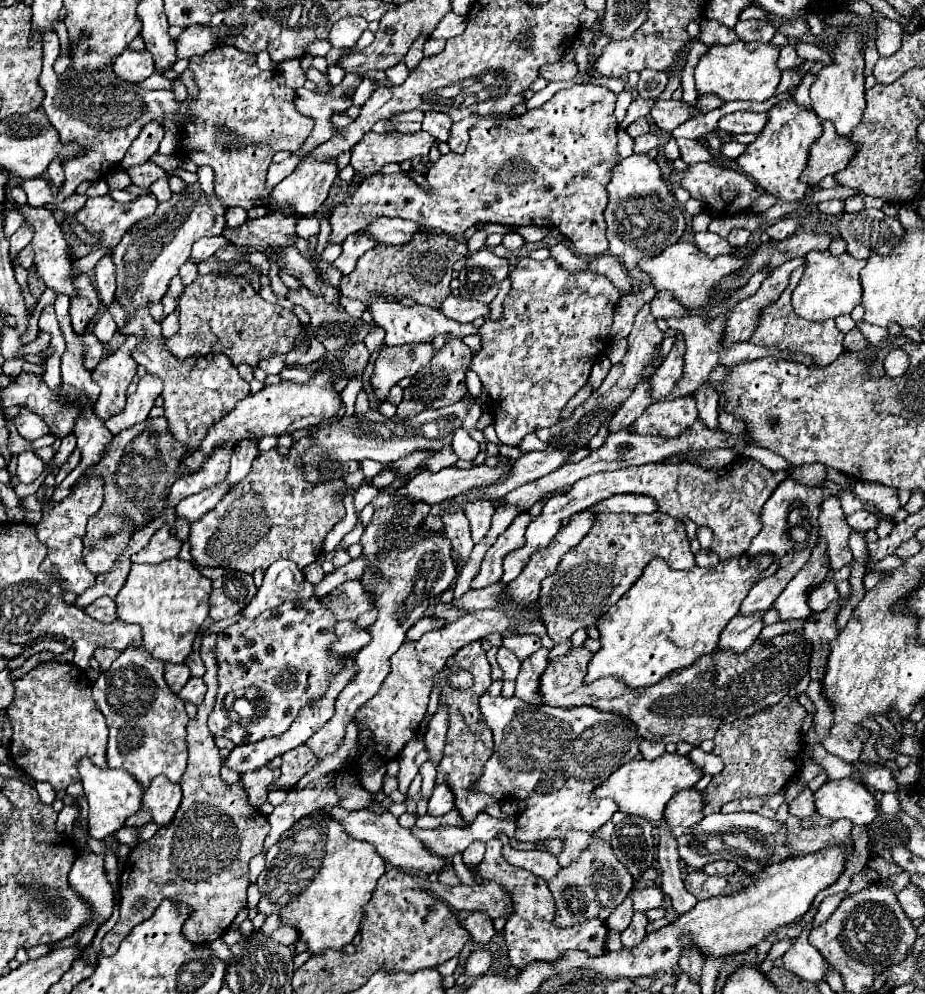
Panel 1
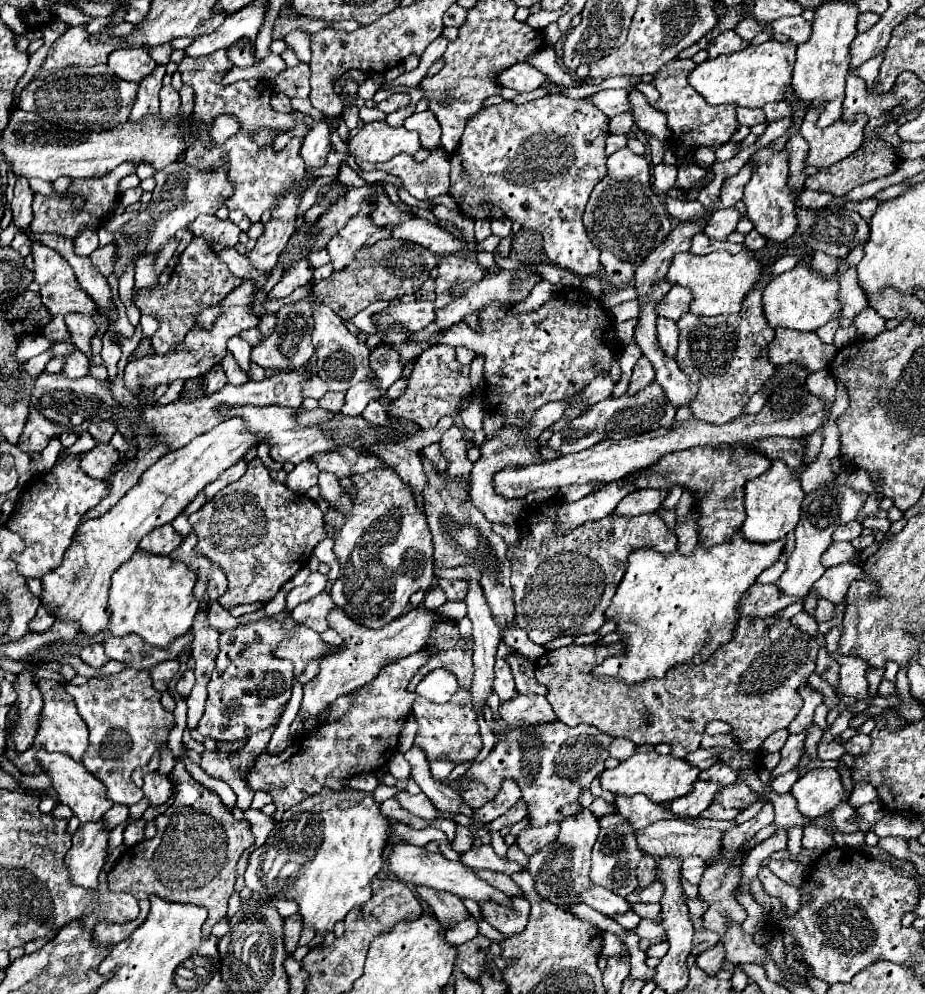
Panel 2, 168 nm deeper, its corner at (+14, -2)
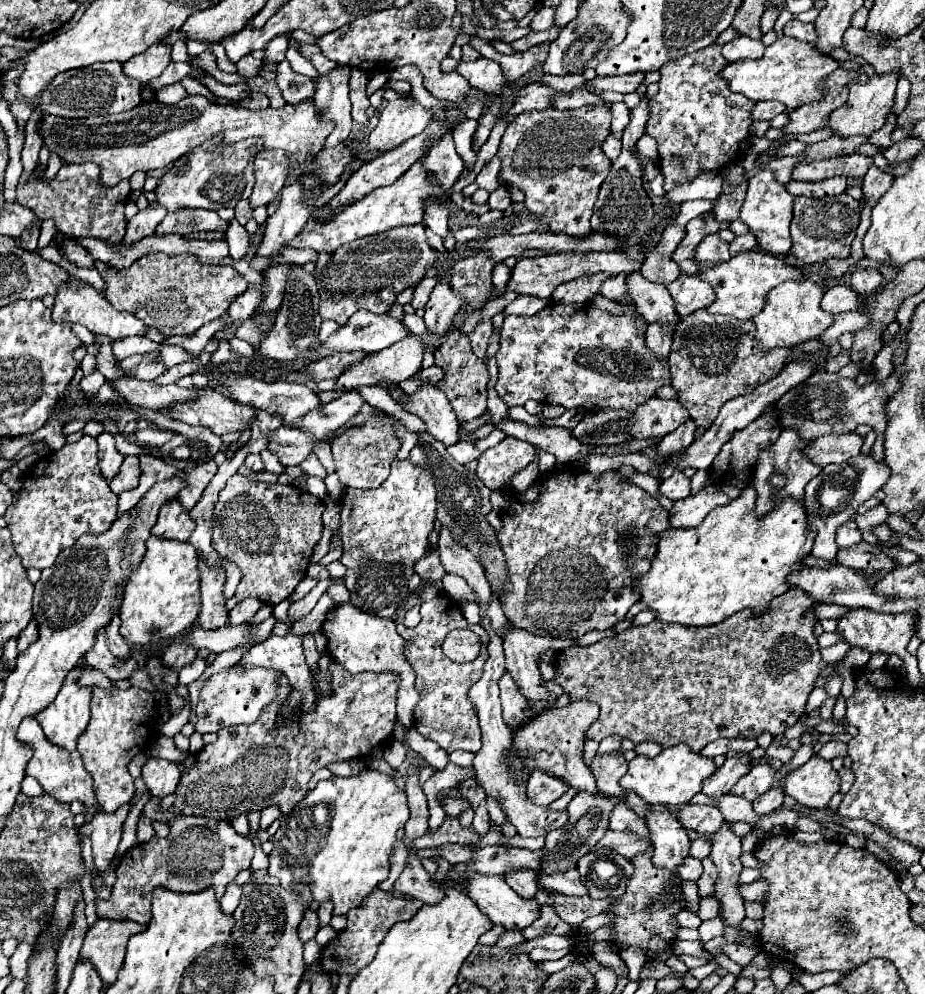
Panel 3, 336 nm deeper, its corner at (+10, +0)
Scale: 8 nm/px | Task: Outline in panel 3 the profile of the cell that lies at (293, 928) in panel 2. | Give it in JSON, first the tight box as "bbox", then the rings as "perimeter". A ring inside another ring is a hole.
{"bbox":[299,910,319,942],"perimeter":[[[307,910],[305,916],[303,916],[303,922],[299,924],[299,938],[301,938],[301,942],[307,942],[307,940],[315,938],[317,930],[319,930],[317,914],[313,910]]]}

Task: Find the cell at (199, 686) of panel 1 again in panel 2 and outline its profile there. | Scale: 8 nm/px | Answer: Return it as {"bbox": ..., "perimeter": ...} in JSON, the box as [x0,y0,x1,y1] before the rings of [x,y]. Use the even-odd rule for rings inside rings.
{"bbox":[175,670,195,696],"perimeter":[[[185,670],[185,674],[179,678],[179,682],[177,682],[175,690],[177,690],[181,696],[189,696],[189,692],[191,692],[193,684],[195,684],[195,676],[193,676],[193,670]]]}

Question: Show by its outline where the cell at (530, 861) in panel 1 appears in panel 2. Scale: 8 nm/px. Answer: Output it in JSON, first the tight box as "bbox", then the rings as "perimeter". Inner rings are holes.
{"bbox":[461,844,525,874],"perimeter":[[[483,844],[479,848],[471,848],[471,850],[463,852],[461,862],[469,868],[475,868],[475,870],[497,870],[497,872],[503,872],[503,874],[513,874],[513,872],[519,872],[519,870],[525,870],[513,860],[499,858],[489,844]]]}

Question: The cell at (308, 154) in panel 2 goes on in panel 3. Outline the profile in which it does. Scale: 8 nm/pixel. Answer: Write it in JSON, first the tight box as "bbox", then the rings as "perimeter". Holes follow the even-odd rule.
{"bbox":[313,66,353,148],"perimeter":[[[339,66],[337,70],[319,78],[313,104],[317,116],[323,122],[333,124],[333,132],[325,138],[323,148],[337,146],[351,134],[353,118],[351,118],[351,100],[349,100],[349,74],[351,74],[349,66]]]}

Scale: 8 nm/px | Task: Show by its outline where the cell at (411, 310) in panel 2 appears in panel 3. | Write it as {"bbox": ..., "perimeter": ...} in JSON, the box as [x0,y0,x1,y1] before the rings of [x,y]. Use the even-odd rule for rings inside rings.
{"bbox":[317,310,409,358],"perimeter":[[[359,310],[351,320],[333,332],[327,342],[317,348],[317,358],[337,354],[337,352],[367,352],[375,354],[401,342],[409,334],[409,328],[389,314],[373,314],[369,310]]]}

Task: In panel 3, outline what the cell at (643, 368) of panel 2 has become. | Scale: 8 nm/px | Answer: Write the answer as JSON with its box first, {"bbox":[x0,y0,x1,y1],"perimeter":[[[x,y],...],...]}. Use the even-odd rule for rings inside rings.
{"bbox":[645,324,673,362],"perimeter":[[[649,324],[647,334],[645,334],[645,344],[647,344],[647,348],[653,352],[653,356],[659,362],[665,362],[667,360],[667,356],[671,352],[671,340],[673,340],[673,332],[665,334],[665,332],[659,330],[659,326]]]}

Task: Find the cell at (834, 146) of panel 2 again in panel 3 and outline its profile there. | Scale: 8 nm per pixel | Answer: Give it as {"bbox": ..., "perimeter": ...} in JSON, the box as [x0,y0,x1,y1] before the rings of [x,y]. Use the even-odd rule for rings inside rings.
{"bbox":[827,74,899,138],"perimeter":[[[883,74],[883,76],[873,76],[867,84],[859,84],[859,82],[851,82],[847,86],[849,90],[849,96],[847,96],[847,102],[833,110],[829,114],[829,120],[827,120],[827,128],[833,130],[835,136],[841,136],[841,138],[849,138],[849,136],[863,136],[863,138],[869,138],[873,132],[877,132],[883,124],[885,124],[885,116],[889,114],[891,106],[893,106],[893,96],[895,96],[895,86],[897,86],[897,78],[899,74]]]}

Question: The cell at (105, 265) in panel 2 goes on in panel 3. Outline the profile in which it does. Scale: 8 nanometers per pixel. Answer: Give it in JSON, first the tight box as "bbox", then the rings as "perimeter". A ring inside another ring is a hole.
{"bbox":[123,206,165,246],"perimeter":[[[147,206],[145,210],[139,210],[127,224],[123,246],[131,246],[151,236],[163,218],[165,218],[165,210],[161,210],[161,206]]]}

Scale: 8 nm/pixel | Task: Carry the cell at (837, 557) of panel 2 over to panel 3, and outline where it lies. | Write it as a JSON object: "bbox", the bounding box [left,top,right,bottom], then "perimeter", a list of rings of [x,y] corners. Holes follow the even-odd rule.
{"bbox":[837,542,895,572],"perimeter":[[[859,542],[855,546],[841,548],[837,552],[837,562],[841,566],[853,568],[853,570],[863,570],[863,572],[873,572],[877,568],[883,568],[883,570],[895,568],[895,562],[889,556],[885,556],[877,546],[867,544],[867,542]]]}

